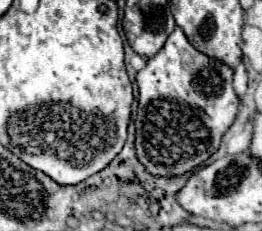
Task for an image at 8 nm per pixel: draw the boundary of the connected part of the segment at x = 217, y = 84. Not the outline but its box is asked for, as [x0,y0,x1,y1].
[136,27,238,177]

